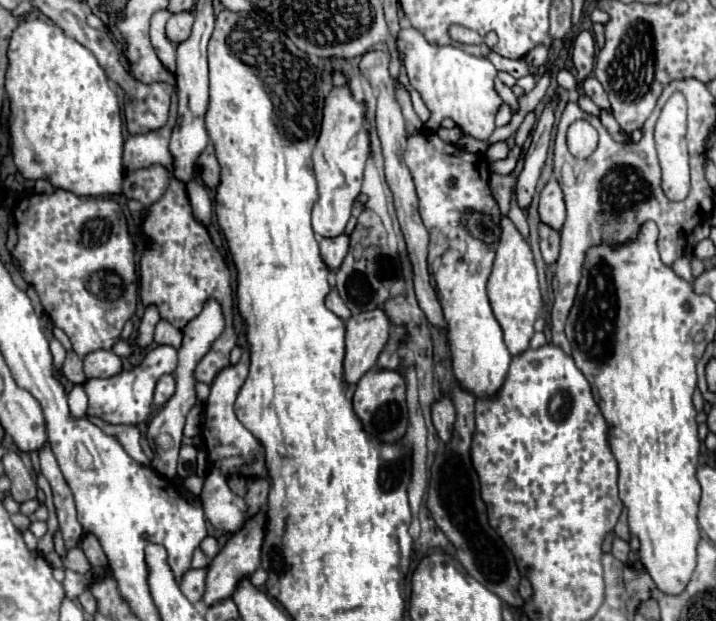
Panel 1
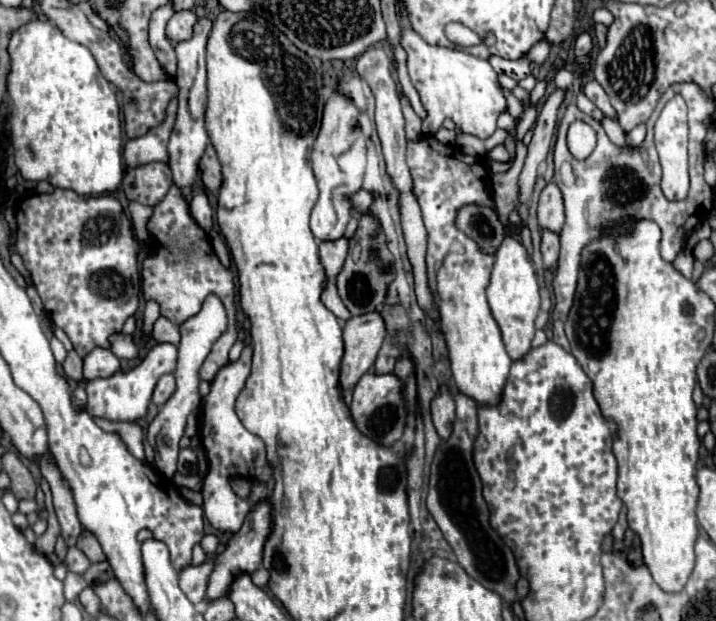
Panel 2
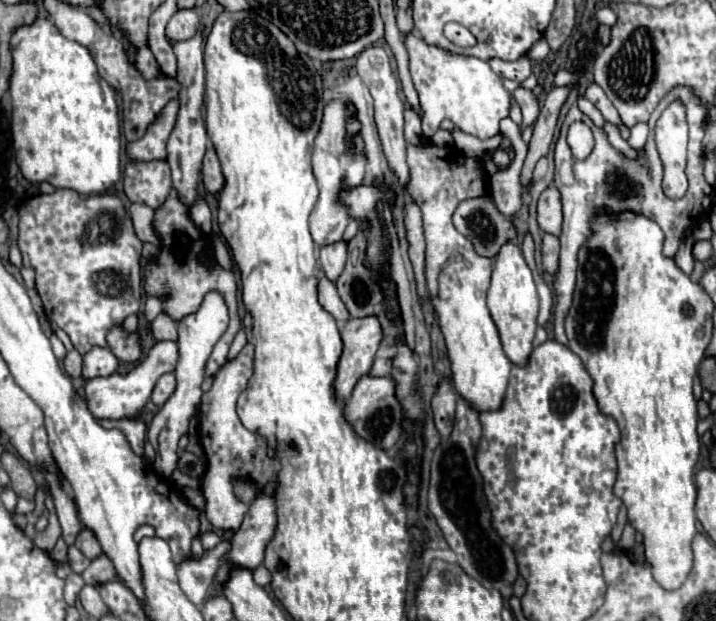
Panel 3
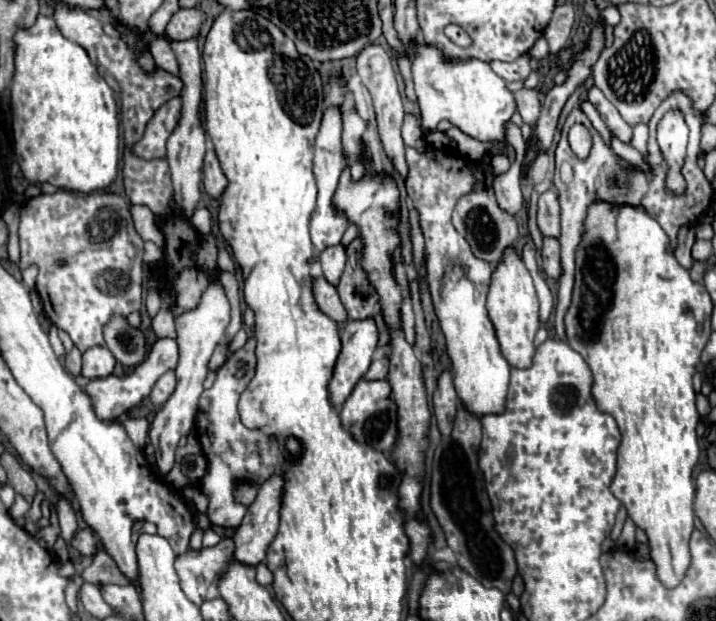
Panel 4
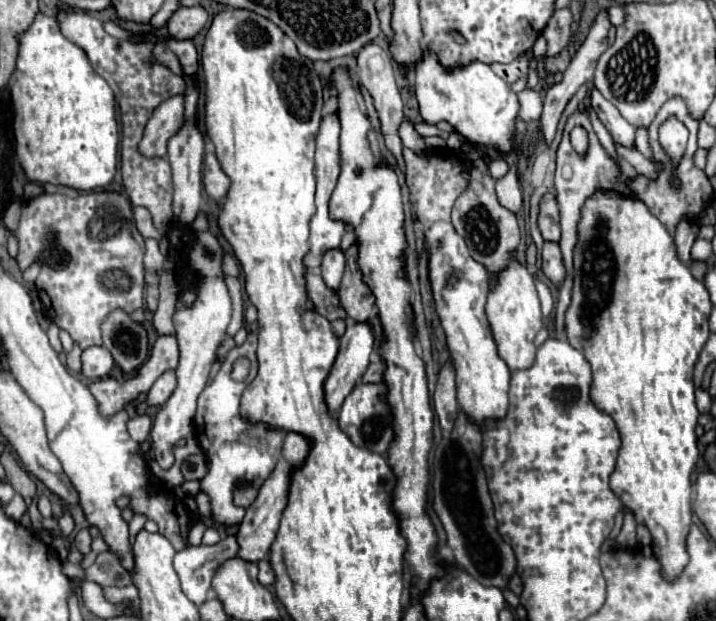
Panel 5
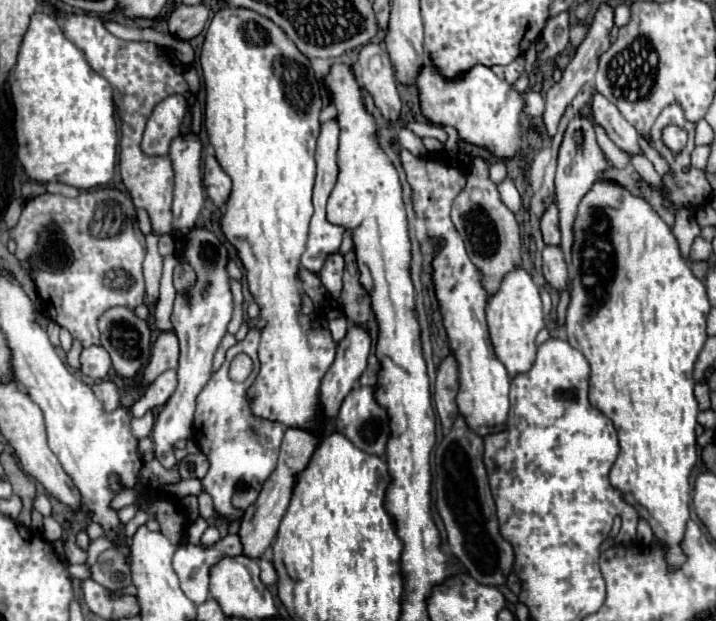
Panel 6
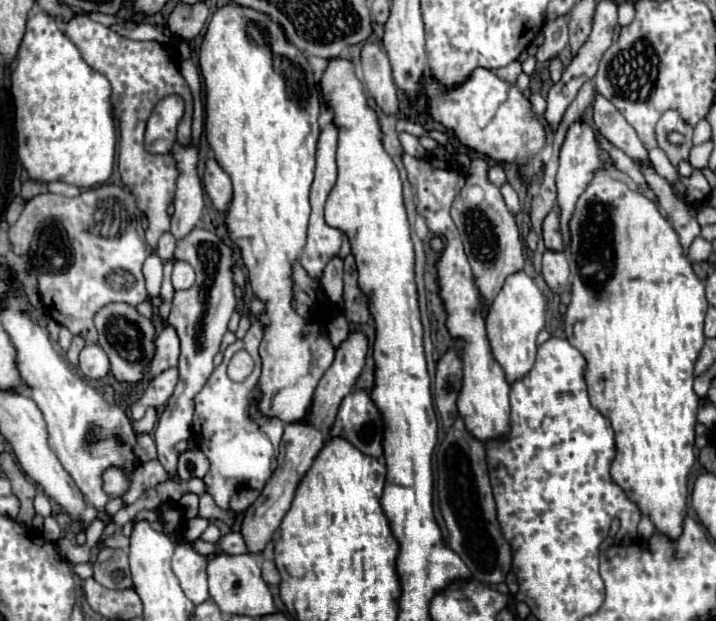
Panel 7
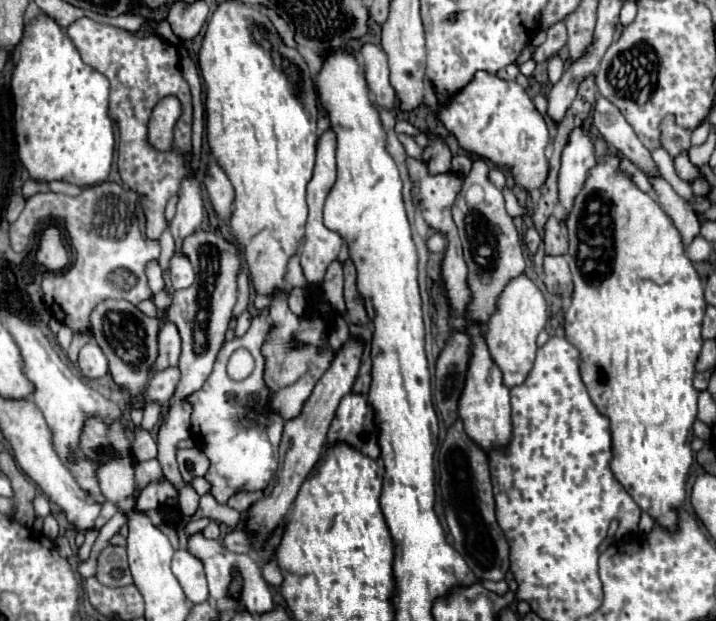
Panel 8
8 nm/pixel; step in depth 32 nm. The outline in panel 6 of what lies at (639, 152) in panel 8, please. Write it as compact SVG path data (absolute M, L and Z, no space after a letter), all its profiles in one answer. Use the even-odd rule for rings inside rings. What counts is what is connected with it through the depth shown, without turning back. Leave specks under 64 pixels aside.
M596 92L594 102L592 102L592 110L594 110L594 122L604 128L608 138L618 148L622 148L630 156L644 154L638 144L638 132L624 120L620 110L610 100L606 100L602 94Z

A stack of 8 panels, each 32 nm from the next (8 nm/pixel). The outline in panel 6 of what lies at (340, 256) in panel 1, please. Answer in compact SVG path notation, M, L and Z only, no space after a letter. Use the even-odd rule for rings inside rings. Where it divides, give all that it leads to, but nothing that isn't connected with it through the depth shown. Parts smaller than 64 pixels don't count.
M332 254L328 256L322 272L320 272L320 280L326 288L326 292L330 294L330 298L338 300L340 298L340 284L342 284L342 272L344 272L344 258L340 254Z

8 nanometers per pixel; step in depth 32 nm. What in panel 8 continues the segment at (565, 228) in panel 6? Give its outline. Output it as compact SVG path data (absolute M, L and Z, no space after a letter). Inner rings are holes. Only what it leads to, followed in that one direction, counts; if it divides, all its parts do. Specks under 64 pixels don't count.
M576 128L562 152L562 168L558 176L558 190L560 190L560 204L570 210L574 204L574 196L584 186L588 176L588 168L596 164L594 146L584 128Z

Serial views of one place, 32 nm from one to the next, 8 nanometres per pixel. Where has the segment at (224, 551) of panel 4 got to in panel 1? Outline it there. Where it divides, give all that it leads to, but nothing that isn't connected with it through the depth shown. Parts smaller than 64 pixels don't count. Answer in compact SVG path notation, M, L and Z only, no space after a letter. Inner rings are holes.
M190 568L188 572L184 572L182 580L180 580L180 590L184 592L184 596L196 604L202 600L204 596L204 586L206 586L206 572L208 568Z

